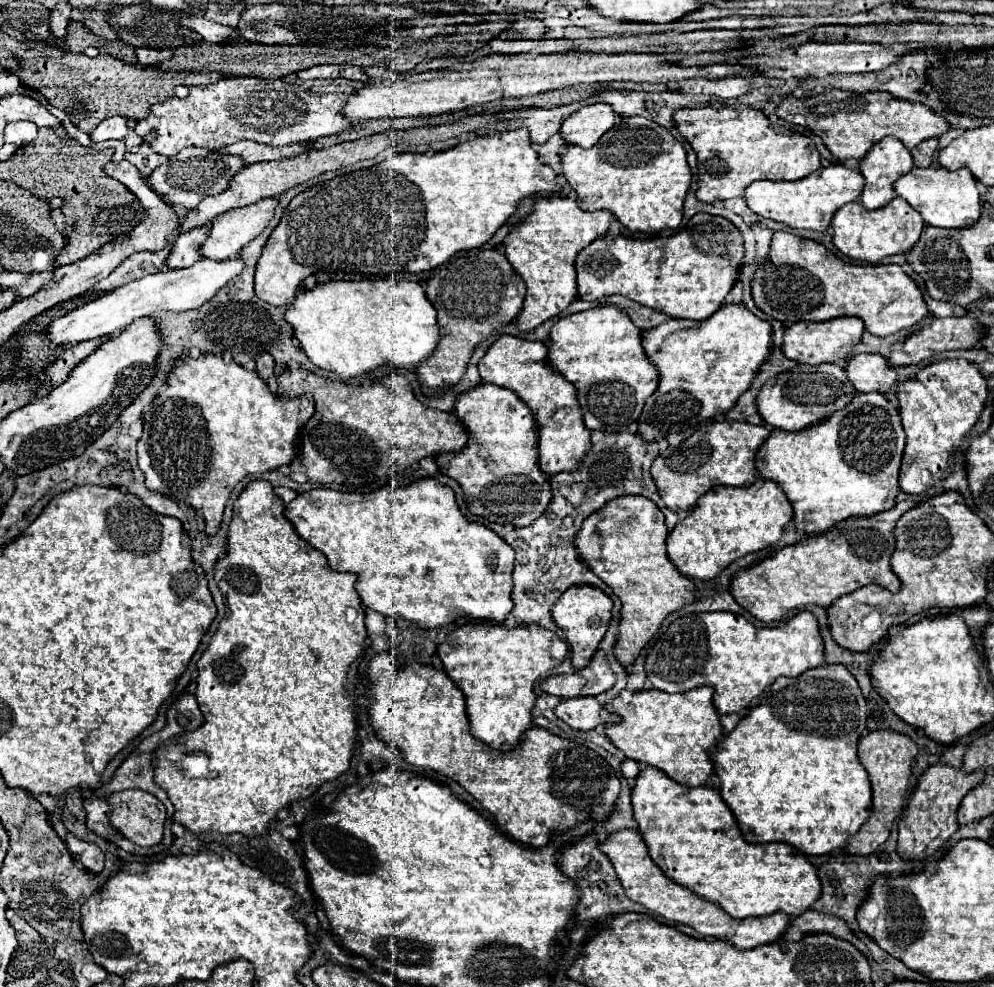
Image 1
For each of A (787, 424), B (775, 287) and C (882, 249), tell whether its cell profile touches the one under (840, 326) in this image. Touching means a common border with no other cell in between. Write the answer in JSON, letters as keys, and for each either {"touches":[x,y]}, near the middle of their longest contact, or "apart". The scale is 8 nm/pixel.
{"A":{"touches":[817,364]},"B":{"touches":[830,319]},"C":"apart"}

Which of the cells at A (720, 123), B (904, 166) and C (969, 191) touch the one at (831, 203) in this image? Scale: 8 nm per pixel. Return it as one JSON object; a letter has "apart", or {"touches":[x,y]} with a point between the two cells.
{"A":{"touches":[782,180]},"B":{"touches":[863,183]},"C":"apart"}

